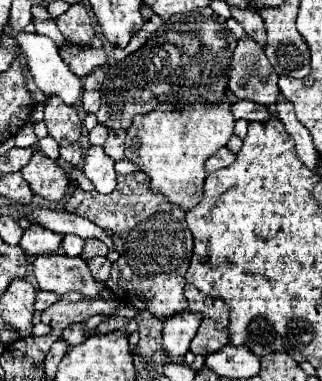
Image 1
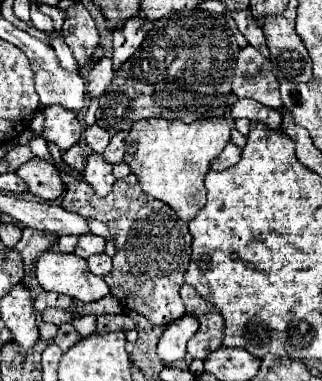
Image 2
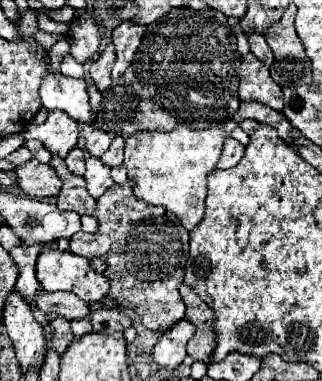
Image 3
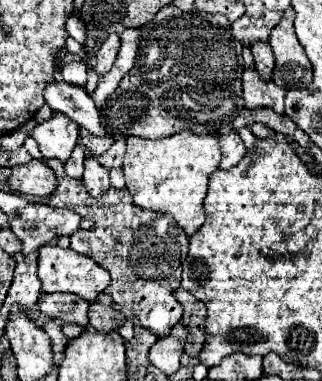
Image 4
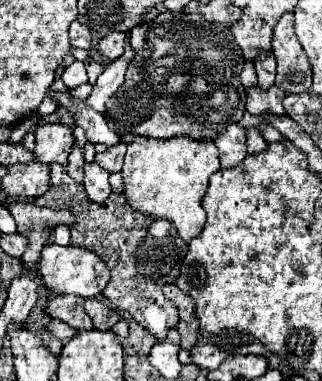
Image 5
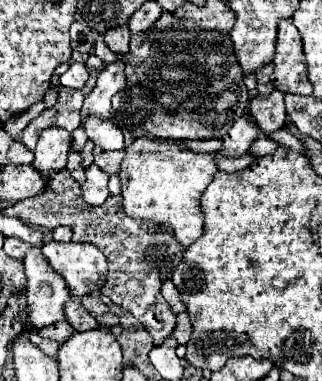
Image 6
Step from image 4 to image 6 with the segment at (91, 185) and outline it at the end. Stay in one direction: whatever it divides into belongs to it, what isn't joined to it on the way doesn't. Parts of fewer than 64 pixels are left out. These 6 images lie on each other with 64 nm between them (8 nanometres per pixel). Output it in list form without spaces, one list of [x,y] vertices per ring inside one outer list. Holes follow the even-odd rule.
[[[92,164],[86,170],[86,182],[82,186],[82,192],[84,192],[84,200],[88,204],[94,204],[94,206],[104,204],[104,200],[110,196],[110,192],[108,192],[108,174],[102,172],[96,164]]]

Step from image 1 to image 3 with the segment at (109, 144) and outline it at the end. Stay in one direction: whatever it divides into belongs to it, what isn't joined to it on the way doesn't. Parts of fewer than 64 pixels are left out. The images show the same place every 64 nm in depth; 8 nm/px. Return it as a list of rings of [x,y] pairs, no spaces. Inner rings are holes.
[[[116,136],[110,144],[110,148],[102,154],[102,162],[106,166],[120,166],[122,164],[122,156],[124,156],[124,136]]]

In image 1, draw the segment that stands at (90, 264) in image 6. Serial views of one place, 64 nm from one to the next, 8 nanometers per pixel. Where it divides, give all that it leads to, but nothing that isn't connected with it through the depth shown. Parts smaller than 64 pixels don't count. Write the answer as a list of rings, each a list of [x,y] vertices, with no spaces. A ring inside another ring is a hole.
[[[64,254],[38,256],[34,260],[34,276],[40,290],[64,294],[82,292],[86,296],[98,296],[104,288],[92,280],[88,266],[82,258],[56,258]]]

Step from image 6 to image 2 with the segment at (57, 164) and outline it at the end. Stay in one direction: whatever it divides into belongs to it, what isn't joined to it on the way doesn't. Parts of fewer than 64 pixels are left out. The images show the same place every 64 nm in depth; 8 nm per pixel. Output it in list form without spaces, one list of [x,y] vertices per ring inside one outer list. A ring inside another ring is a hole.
[[[52,104],[44,108],[44,116],[46,116],[46,126],[42,136],[48,142],[54,142],[60,150],[66,150],[78,142],[82,134],[82,124],[74,112],[66,110],[60,104]]]

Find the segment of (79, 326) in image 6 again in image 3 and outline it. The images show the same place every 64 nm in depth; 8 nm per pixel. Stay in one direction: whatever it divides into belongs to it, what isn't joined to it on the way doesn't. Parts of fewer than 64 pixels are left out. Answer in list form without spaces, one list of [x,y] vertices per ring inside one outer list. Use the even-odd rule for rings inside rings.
[[[40,292],[36,298],[36,306],[40,312],[56,312],[66,320],[84,318],[88,314],[88,306],[76,294],[70,292]]]

